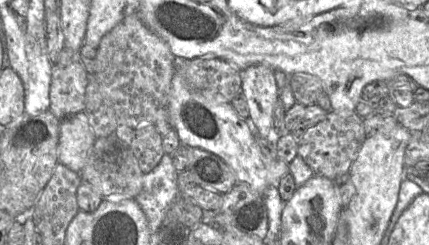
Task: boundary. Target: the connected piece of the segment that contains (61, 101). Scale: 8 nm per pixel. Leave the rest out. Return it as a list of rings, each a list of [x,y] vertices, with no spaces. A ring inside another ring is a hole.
[[[80,60],[64,67],[53,64],[49,111],[59,120],[85,110],[88,73]]]

